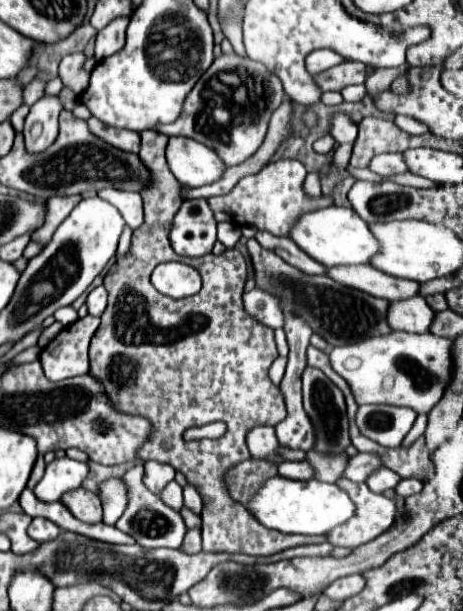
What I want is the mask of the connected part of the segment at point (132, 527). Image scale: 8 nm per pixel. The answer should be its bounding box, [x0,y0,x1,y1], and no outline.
[116,465,186,549]

